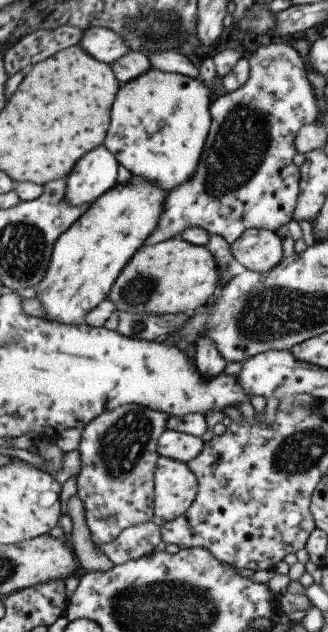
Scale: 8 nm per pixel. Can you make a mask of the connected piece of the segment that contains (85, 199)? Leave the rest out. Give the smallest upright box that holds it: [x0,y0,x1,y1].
[63,145,116,206]

